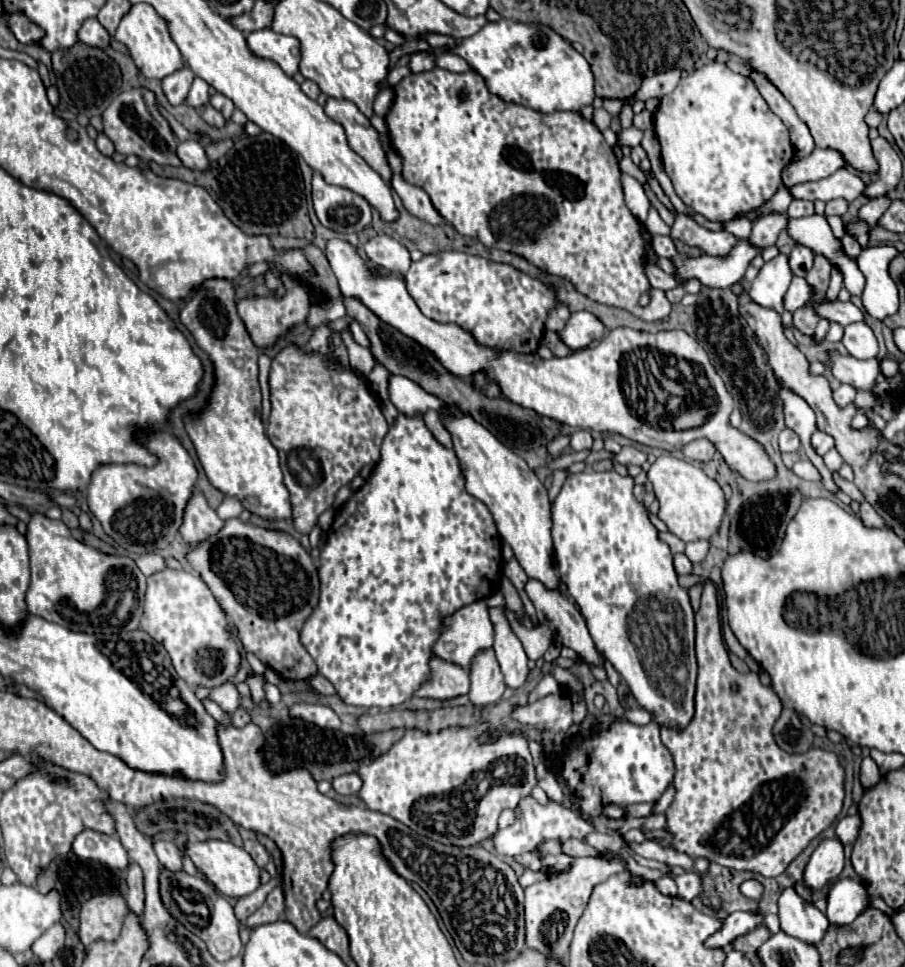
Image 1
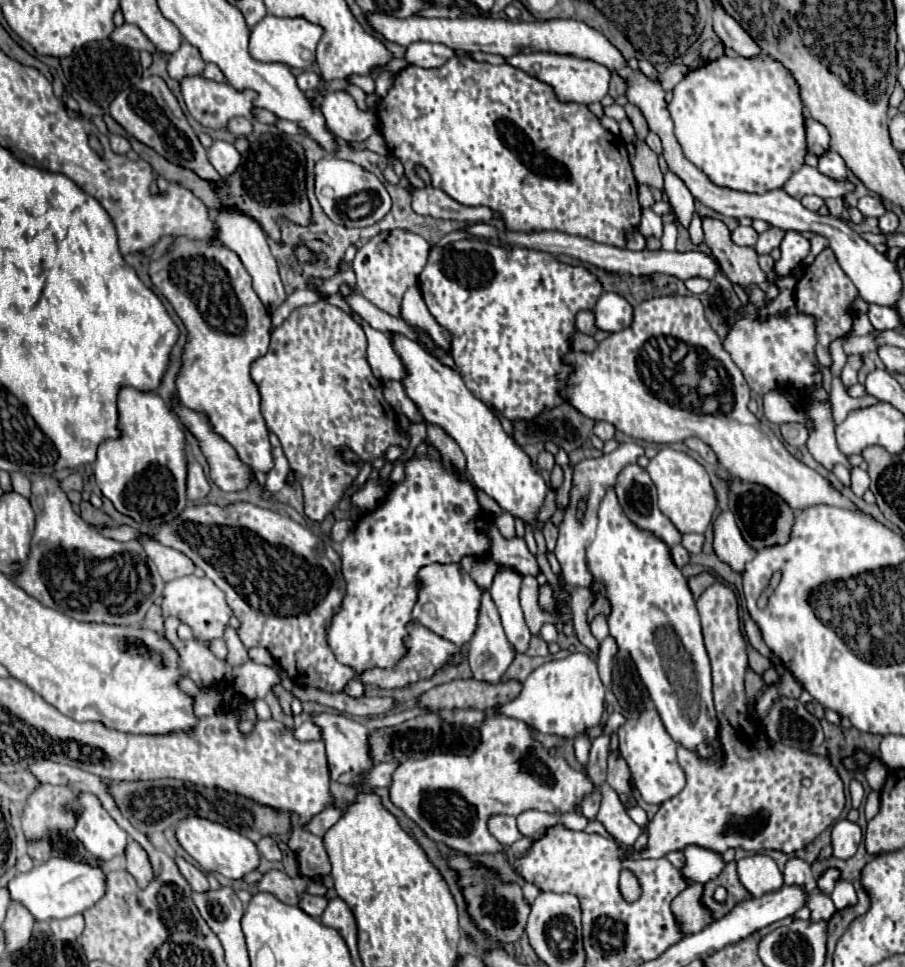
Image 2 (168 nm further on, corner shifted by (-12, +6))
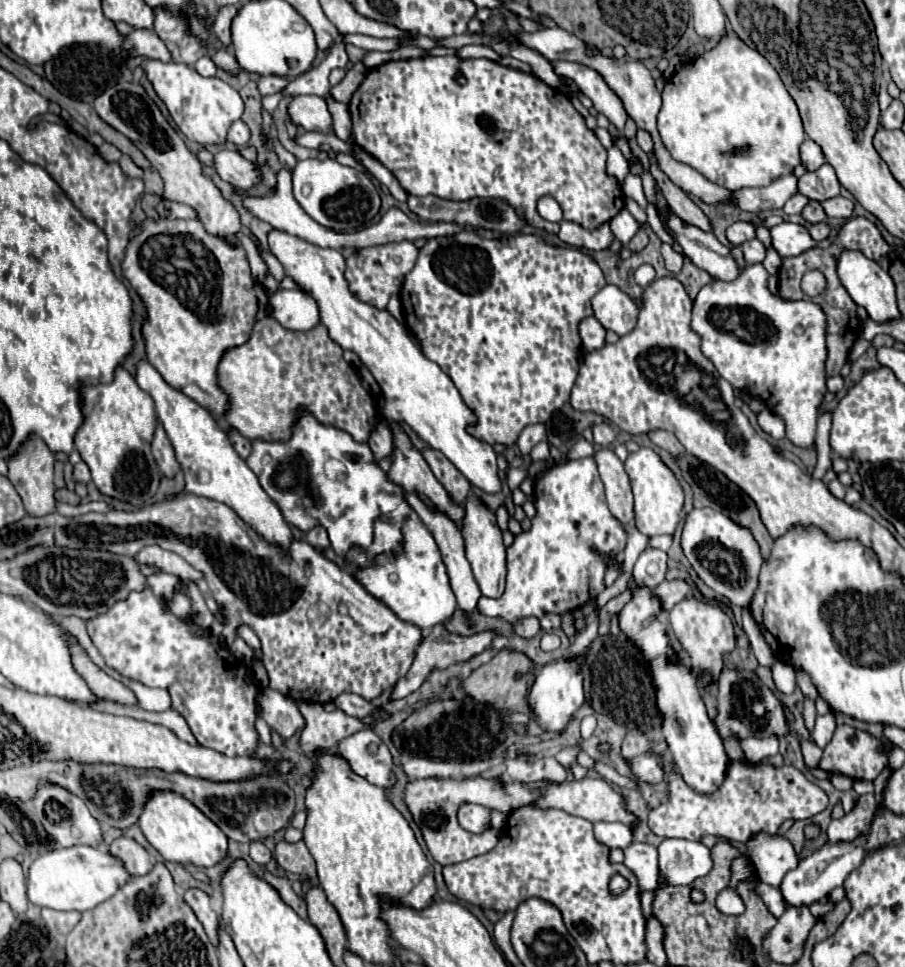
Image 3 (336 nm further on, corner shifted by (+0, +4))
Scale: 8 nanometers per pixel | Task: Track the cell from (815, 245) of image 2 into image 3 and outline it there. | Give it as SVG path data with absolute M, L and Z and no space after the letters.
M822 221L822 223L816 223L816 225L812 225L810 227L810 235L812 235L812 239L816 239L816 241L824 241L828 235L830 235L830 225L826 223L826 221Z

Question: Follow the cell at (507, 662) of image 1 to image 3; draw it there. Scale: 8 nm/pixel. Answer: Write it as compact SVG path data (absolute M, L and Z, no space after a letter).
M472 493L466 497L464 507L466 507L466 523L462 523L462 535L464 535L466 559L472 565L482 595L500 597L506 583L506 547L502 543L502 531L496 525L496 515L480 501L480 497Z

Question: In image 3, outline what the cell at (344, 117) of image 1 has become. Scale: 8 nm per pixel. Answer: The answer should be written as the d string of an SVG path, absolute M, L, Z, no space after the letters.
M316 95L292 97L292 101L288 103L288 115L296 127L304 127L306 131L332 133L332 117L322 97Z

